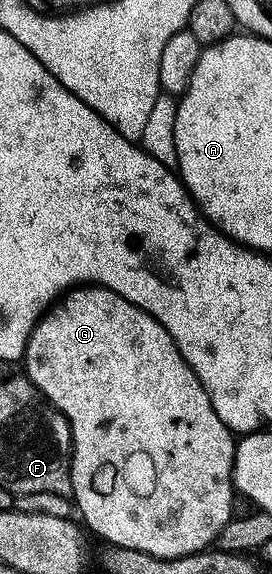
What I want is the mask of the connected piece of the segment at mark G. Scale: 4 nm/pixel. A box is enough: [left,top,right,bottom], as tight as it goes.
[25,284,237,558]

